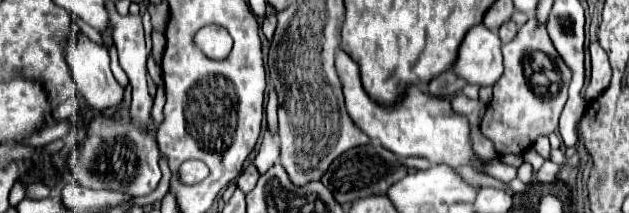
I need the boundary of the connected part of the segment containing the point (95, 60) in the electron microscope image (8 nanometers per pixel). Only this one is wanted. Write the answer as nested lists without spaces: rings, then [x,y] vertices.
[[[72,26],[72,32],[64,44],[64,60],[70,66],[70,72],[74,76],[74,82],[78,86],[78,92],[84,96],[84,100],[94,108],[94,110],[104,110],[108,106],[118,106],[122,102],[122,94],[124,88],[114,80],[112,72],[110,72],[110,58],[108,58],[108,50],[104,44],[96,44],[92,42],[84,32],[76,30]]]

